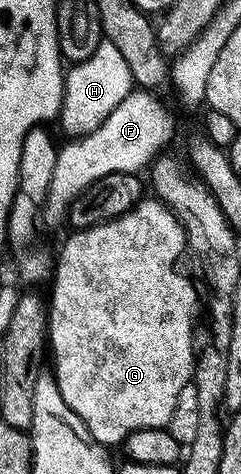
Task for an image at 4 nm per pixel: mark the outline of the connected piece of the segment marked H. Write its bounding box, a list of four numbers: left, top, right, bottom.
[59,41,134,137]

